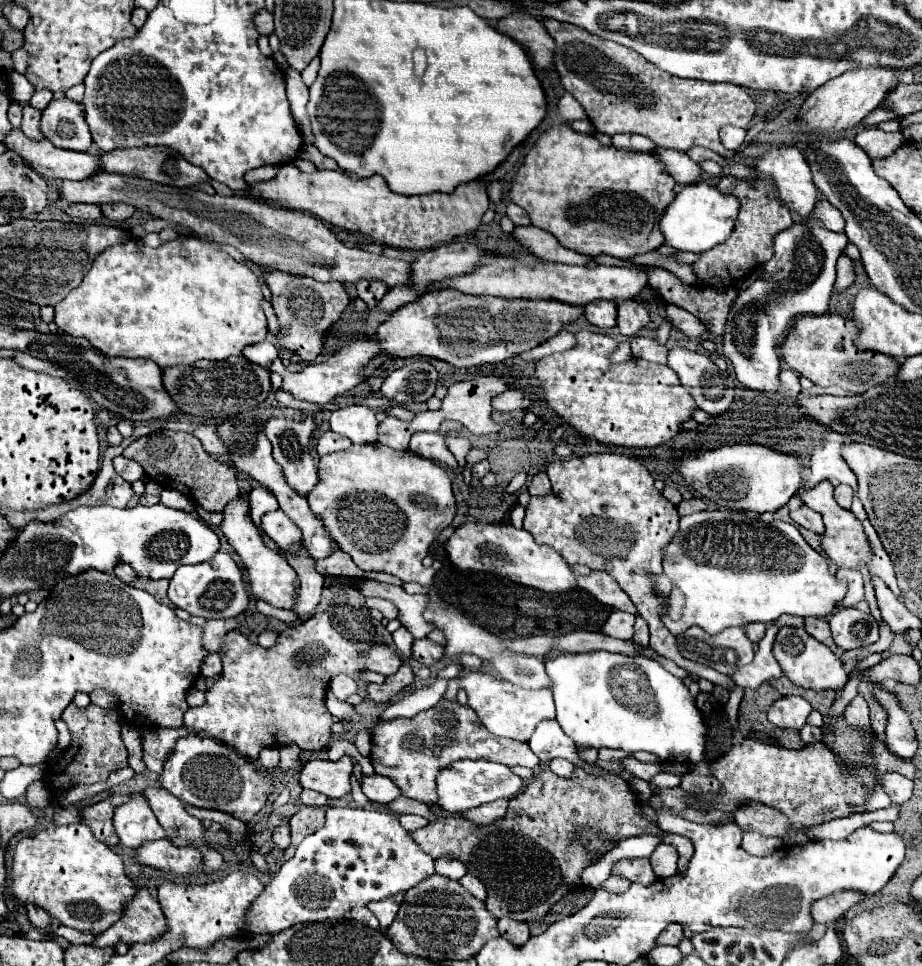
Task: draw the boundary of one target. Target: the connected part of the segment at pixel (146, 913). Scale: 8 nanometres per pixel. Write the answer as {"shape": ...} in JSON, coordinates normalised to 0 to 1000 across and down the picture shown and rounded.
{"shape":[[[143,910],[145,914],[145,929],[137,933],[134,945],[130,953],[121,958],[121,962],[115,962],[111,968],[104,970],[104,978],[117,980],[126,976],[156,976],[156,974],[167,974],[174,966],[180,964],[178,955],[178,945],[171,937],[171,933],[163,927],[163,922],[148,914],[150,910]]]}

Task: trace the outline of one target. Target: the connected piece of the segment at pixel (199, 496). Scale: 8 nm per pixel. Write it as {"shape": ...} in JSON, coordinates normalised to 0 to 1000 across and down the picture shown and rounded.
{"shape":[[[169,446],[165,450],[152,452],[145,459],[141,459],[132,471],[137,475],[152,479],[156,490],[165,498],[169,498],[176,504],[193,506],[195,510],[204,512],[213,523],[217,523],[221,529],[228,529],[228,531],[241,529],[252,517],[260,514],[254,486],[228,473],[210,450],[189,448],[189,446]]]}

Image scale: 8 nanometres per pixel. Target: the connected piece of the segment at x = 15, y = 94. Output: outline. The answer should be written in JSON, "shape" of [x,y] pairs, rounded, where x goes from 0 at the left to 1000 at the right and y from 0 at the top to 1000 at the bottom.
{"shape":[[[13,73],[13,76],[9,78],[9,84],[11,84],[11,96],[13,96],[13,102],[17,102],[20,107],[28,109],[28,107],[33,105],[35,96],[37,96],[37,92],[35,92],[35,88],[28,84],[28,80]]]}

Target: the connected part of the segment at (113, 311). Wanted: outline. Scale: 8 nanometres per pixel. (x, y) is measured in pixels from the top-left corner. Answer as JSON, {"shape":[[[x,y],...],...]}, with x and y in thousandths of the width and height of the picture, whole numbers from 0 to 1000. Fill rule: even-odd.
{"shape":[[[195,243],[189,249],[176,252],[174,256],[165,258],[165,256],[158,256],[152,247],[141,247],[141,249],[132,252],[132,254],[121,254],[121,256],[117,256],[111,262],[104,264],[104,268],[100,272],[100,278],[93,283],[89,293],[82,299],[78,299],[72,305],[72,310],[65,312],[59,318],[59,322],[61,322],[59,334],[63,336],[65,343],[69,343],[69,345],[74,345],[78,349],[95,351],[100,355],[100,359],[104,359],[115,370],[137,370],[137,372],[156,370],[156,372],[165,372],[167,376],[171,376],[174,382],[182,382],[182,380],[191,380],[191,378],[210,378],[213,374],[219,374],[219,372],[245,374],[252,367],[260,370],[262,361],[267,357],[275,357],[275,355],[286,353],[289,347],[291,347],[291,336],[289,336],[289,326],[284,322],[284,312],[286,312],[286,305],[284,305],[282,291],[275,285],[275,281],[269,274],[254,270],[247,262],[239,260],[234,254],[230,254],[226,249],[217,249],[210,243]]]}

